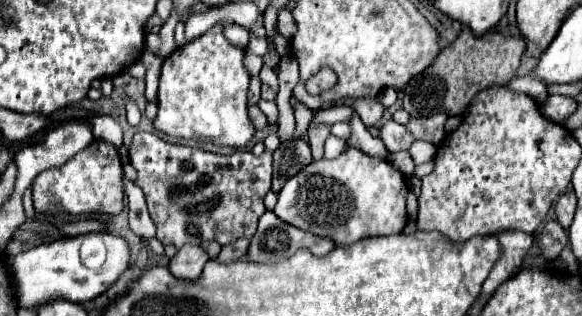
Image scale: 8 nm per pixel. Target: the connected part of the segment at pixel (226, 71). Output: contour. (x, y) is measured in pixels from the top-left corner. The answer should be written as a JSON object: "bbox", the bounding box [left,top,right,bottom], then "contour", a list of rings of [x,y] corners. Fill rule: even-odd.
{"bbox":[155,25,255,147],"contour":[[[223,25],[211,27],[195,41],[175,49],[163,63],[155,129],[177,139],[219,139],[227,147],[245,147],[255,127],[247,117],[249,73],[243,67],[243,55],[225,39]]]}

